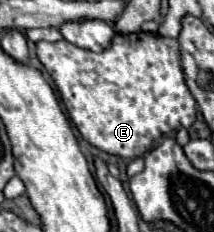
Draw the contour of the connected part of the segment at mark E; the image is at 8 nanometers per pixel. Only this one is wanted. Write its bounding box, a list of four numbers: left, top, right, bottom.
[37,32,197,160]

